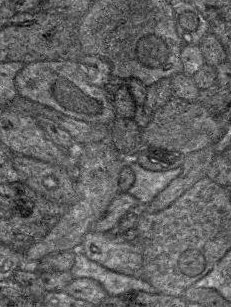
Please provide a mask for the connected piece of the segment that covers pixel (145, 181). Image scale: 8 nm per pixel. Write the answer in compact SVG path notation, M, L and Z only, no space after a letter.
M125 158L125 166L129 167L135 176L127 193L135 197L141 205L151 202L181 172L180 167L166 171L149 171L129 158Z

